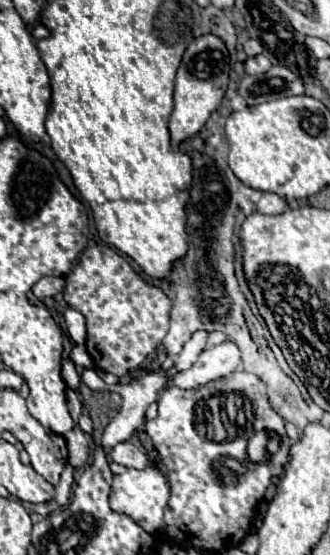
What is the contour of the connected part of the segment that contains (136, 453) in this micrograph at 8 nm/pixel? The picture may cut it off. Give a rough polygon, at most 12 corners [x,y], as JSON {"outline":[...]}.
{"outline":[[131,442],[109,452],[111,460],[143,470],[151,464],[147,452]]}

